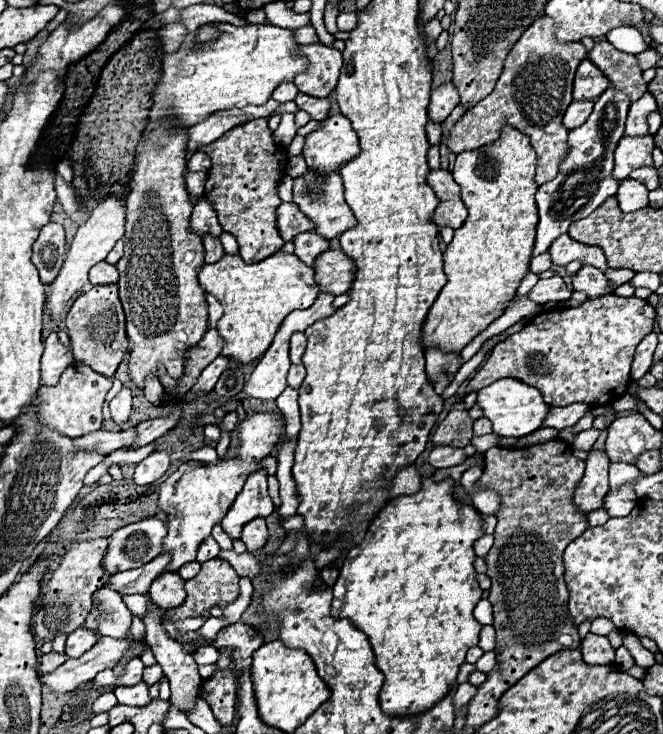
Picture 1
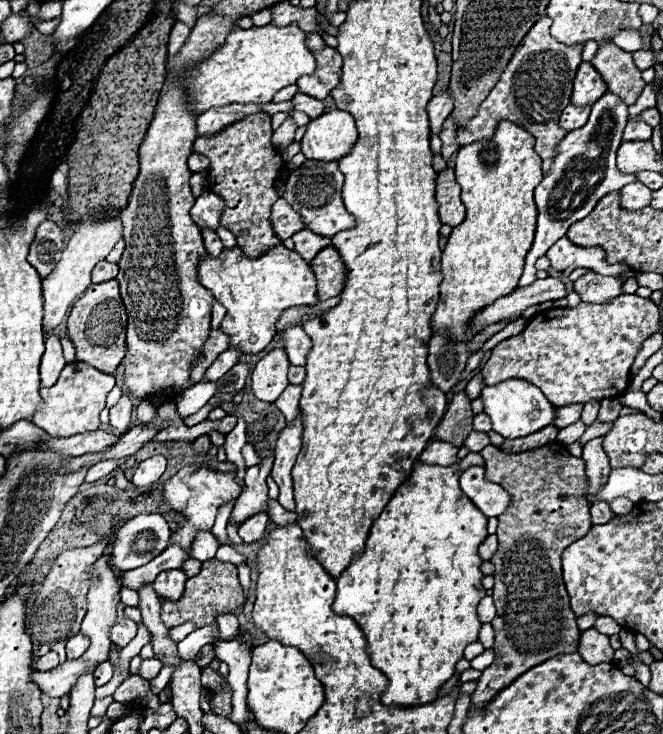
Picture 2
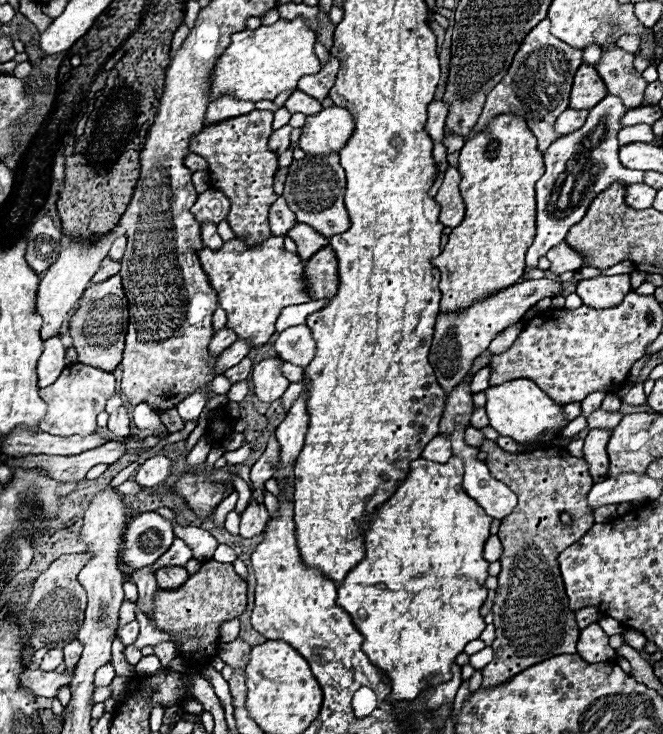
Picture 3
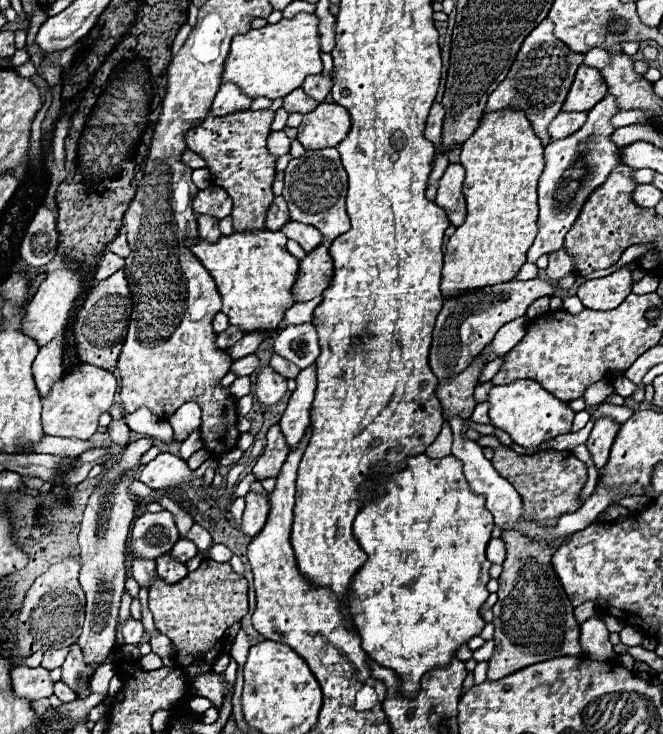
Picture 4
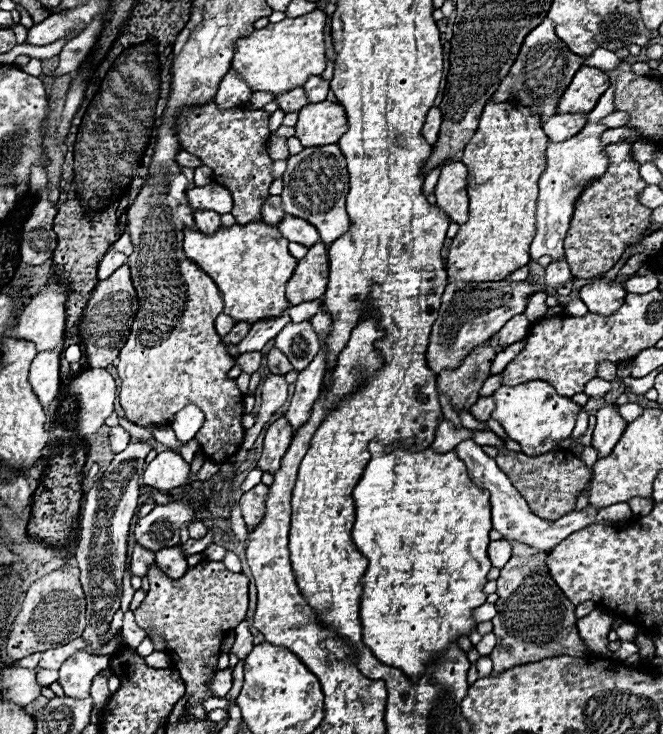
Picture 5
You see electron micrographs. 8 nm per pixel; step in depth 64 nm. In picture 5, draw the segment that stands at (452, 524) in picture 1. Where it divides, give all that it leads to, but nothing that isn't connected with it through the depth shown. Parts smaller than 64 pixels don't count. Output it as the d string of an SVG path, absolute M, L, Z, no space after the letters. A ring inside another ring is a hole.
M376 441L369 444L368 450L372 455L370 464L366 466L366 470L362 474L362 480L354 488L356 522L354 522L354 530L352 530L352 540L354 540L356 548L360 552L370 552L370 568L366 570L366 574L362 578L362 584L364 584L362 606L360 606L362 640L382 664L392 664L392 668L400 668L406 676L420 676L424 672L428 660L432 660L432 656L436 656L436 652L442 652L444 646L456 642L458 636L468 636L470 634L470 630L476 626L476 622L472 620L472 610L486 602L486 594L482 592L482 588L488 582L486 574L492 566L492 564L488 564L488 556L486 556L486 548L490 544L488 532L492 530L490 492L478 488L470 480L466 464L456 456L456 450L446 452L446 454L438 454L432 448L424 448L420 452L414 450L414 448L396 448L392 452L385 452L385 447Z

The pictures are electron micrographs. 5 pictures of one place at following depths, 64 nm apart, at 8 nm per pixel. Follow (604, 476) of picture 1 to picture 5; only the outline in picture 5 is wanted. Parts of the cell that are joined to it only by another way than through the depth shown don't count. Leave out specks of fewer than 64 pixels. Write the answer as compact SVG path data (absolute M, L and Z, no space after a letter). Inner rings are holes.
M606 402L598 410L596 418L598 422L592 434L592 446L598 448L598 456L608 456L608 452L616 446L616 440L620 440L628 422L620 416L616 402Z

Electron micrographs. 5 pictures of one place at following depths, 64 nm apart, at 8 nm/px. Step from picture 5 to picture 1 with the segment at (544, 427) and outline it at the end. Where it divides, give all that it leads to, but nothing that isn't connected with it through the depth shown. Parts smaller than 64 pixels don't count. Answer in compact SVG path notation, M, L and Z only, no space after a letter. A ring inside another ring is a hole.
M504 378L500 382L492 382L490 386L478 390L478 404L482 406L484 416L492 422L494 434L514 436L514 438L520 438L538 430L550 410L550 406L542 400L542 394L536 388L530 388L528 384L514 378Z

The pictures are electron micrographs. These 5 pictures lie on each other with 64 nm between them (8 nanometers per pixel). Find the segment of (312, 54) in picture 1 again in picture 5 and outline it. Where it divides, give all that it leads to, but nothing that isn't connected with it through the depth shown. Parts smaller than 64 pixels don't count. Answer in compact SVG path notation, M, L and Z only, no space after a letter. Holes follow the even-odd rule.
M310 76L308 82L304 84L304 90L306 90L306 96L310 102L322 102L322 100L326 100L330 84L326 80L322 80L320 76Z

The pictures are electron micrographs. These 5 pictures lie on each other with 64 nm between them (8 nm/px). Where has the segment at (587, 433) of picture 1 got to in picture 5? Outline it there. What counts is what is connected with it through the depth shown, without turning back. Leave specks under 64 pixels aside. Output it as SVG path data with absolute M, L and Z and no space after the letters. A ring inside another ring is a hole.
M624 404L624 406L620 406L620 414L626 418L626 420L636 420L640 414L644 412L644 408L640 406L640 404Z

